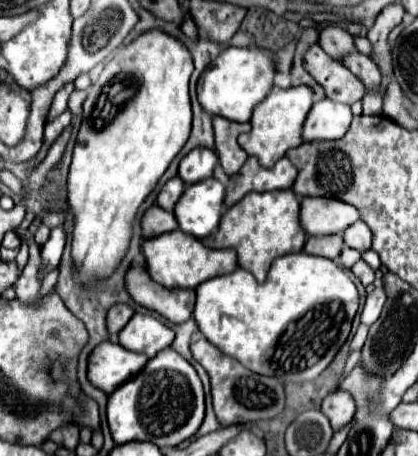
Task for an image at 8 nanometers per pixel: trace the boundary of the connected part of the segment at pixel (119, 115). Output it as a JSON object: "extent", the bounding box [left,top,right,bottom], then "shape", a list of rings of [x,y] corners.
{"extent":[68,29,194,289],"shape":[[[152,29],[142,33],[130,45],[122,47],[104,67],[100,79],[88,89],[88,97],[84,101],[84,119],[76,137],[72,165],[68,173],[68,205],[74,215],[74,283],[80,289],[96,287],[100,281],[108,279],[108,275],[116,271],[128,251],[138,207],[152,193],[158,179],[168,169],[170,161],[188,141],[192,121],[188,81],[192,71],[194,65],[188,49],[170,35]]]}

